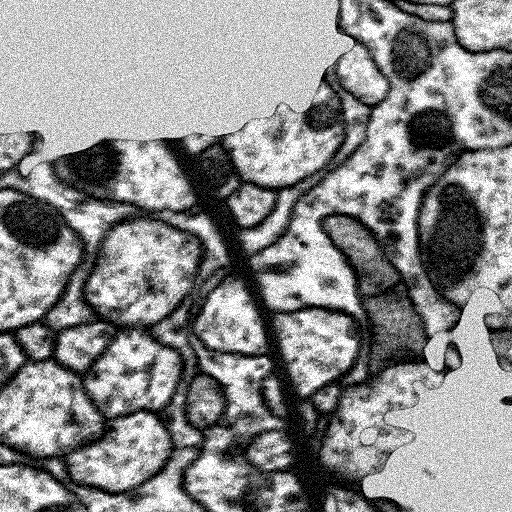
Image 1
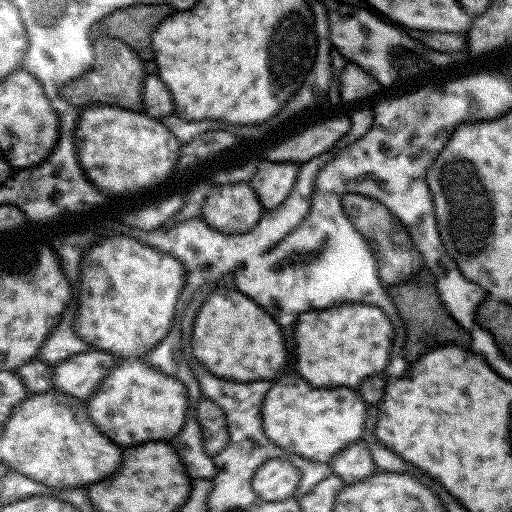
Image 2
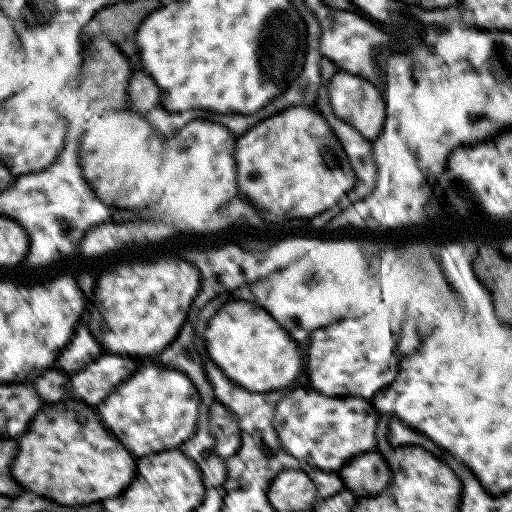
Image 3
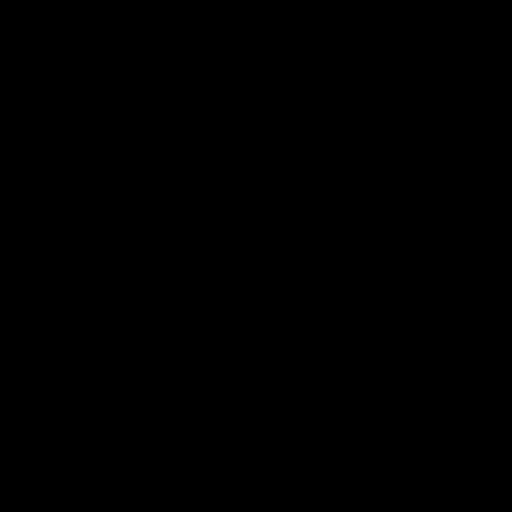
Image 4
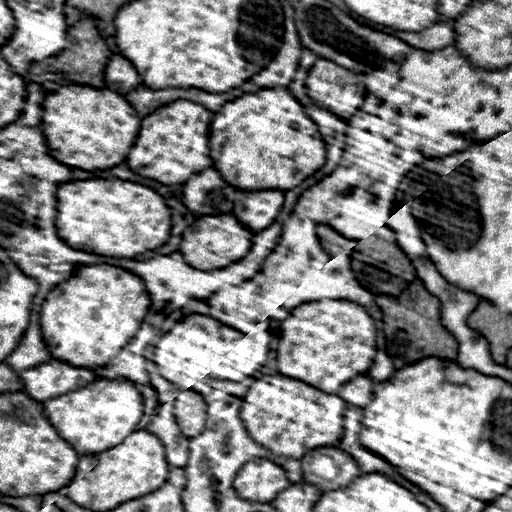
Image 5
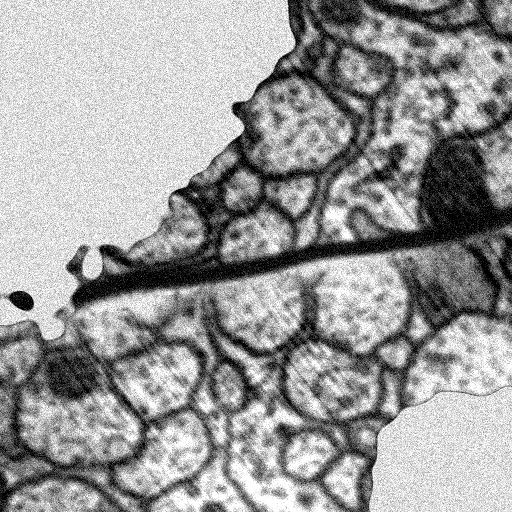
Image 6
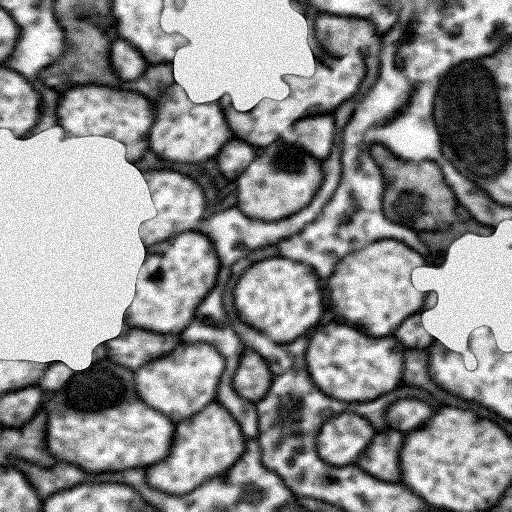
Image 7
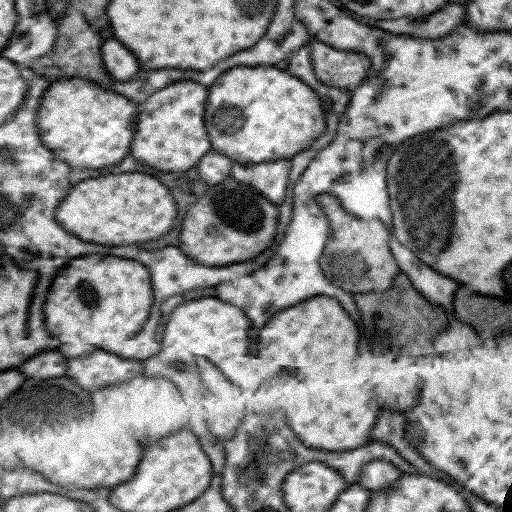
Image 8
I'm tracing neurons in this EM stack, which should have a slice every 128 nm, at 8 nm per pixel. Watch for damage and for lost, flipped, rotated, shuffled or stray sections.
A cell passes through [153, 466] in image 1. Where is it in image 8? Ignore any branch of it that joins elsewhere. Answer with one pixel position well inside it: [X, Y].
[175, 472]

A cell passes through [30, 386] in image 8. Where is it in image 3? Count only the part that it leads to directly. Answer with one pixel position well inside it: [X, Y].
[66, 454]

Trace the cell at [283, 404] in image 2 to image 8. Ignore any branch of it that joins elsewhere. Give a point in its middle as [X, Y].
[320, 410]

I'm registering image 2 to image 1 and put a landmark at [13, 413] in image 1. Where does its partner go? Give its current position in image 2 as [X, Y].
[24, 449]

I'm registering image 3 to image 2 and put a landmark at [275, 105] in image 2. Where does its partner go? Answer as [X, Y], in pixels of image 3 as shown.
[262, 107]

